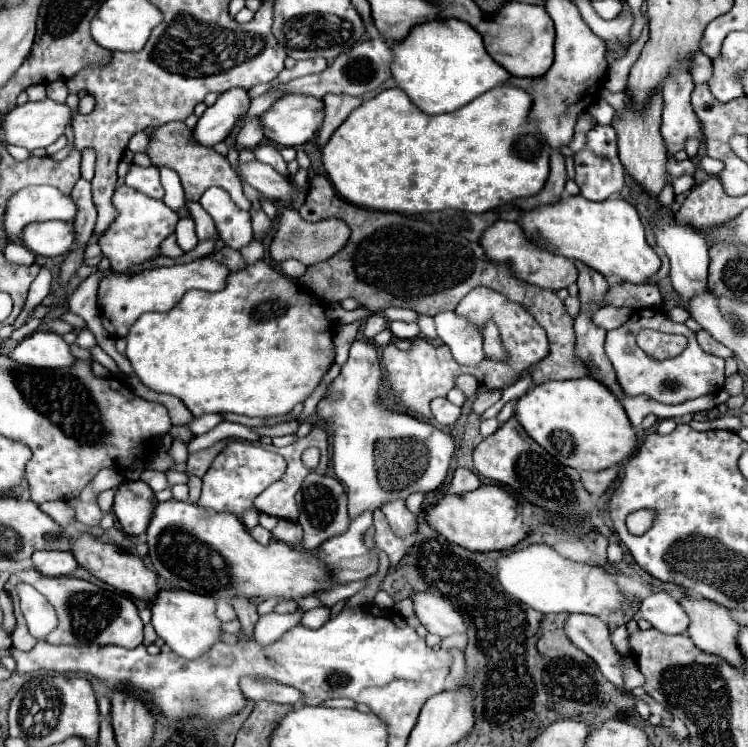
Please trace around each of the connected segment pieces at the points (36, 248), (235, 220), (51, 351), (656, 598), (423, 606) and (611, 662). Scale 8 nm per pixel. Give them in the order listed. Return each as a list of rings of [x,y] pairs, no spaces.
[[[34,222],[20,236],[22,244],[40,256],[64,256],[76,240],[74,222]]]
[[[212,186],[200,198],[202,208],[212,216],[220,240],[232,250],[242,250],[252,242],[252,224],[250,212],[240,210],[230,194],[218,186]]]
[[[36,330],[34,334],[26,336],[10,356],[20,364],[42,368],[64,368],[76,360],[70,354],[70,346],[64,342],[64,338],[48,330]]]
[[[666,592],[646,596],[640,606],[640,614],[664,634],[684,634],[688,630],[688,616],[684,608]]]
[[[414,594],[410,596],[414,600],[414,612],[422,626],[430,634],[436,634],[440,638],[452,636],[452,634],[466,634],[466,624],[462,616],[442,598],[430,596],[430,594]]]
[[[570,614],[564,624],[566,636],[572,640],[576,648],[586,652],[600,672],[618,688],[624,688],[622,682],[622,668],[620,668],[620,656],[612,646],[610,630],[608,626],[598,618],[590,614]]]

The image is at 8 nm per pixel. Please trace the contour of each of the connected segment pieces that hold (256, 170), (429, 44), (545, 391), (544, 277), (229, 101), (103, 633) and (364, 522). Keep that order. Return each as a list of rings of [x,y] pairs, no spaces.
[[[252,160],[252,162],[246,162],[246,164],[238,162],[236,172],[240,174],[240,178],[246,184],[256,188],[262,196],[276,198],[276,200],[282,200],[282,202],[292,202],[292,198],[296,196],[296,190],[292,186],[290,178],[280,176],[268,164],[262,164],[258,160]]]
[[[454,18],[420,24],[404,42],[392,44],[392,50],[392,76],[396,84],[426,114],[454,112],[480,94],[496,86],[506,86],[512,78],[512,74],[508,74],[500,64],[494,64],[490,54],[484,50],[482,36],[478,36],[470,24]]]
[[[588,376],[532,386],[516,402],[514,418],[532,440],[564,466],[576,470],[604,470],[620,464],[636,450],[636,434],[622,404],[604,384]]]
[[[498,220],[482,234],[480,244],[486,250],[486,256],[490,260],[506,262],[510,266],[510,270],[514,272],[514,276],[528,284],[536,284],[540,288],[550,288],[550,290],[560,290],[560,288],[568,288],[578,278],[578,272],[576,272],[576,266],[572,260],[568,260],[564,256],[556,256],[556,254],[548,252],[546,248],[530,242],[518,222]]]
[[[232,88],[218,96],[216,104],[210,106],[204,116],[198,120],[198,126],[194,128],[194,140],[200,144],[218,144],[222,142],[234,124],[244,118],[244,114],[250,108],[250,96],[248,90]]]
[[[24,568],[14,572],[8,582],[6,582],[6,592],[10,594],[14,602],[14,616],[16,616],[16,628],[10,634],[12,646],[18,650],[32,650],[36,646],[36,638],[30,636],[26,620],[22,612],[18,610],[18,594],[16,594],[16,584],[26,582],[32,584],[40,594],[52,602],[56,614],[58,614],[58,626],[44,638],[48,644],[70,644],[70,646],[86,646],[86,644],[116,644],[122,648],[136,648],[142,644],[142,620],[138,616],[138,610],[132,602],[132,598],[118,594],[118,592],[108,592],[98,588],[96,584],[90,584],[86,580],[78,580],[72,576],[58,576],[58,578],[48,578],[42,576],[34,568]]]
[[[364,512],[358,516],[350,528],[326,540],[318,548],[318,556],[330,568],[334,580],[338,584],[346,584],[352,580],[364,580],[378,570],[378,554],[364,544],[364,534],[372,526],[372,514]]]

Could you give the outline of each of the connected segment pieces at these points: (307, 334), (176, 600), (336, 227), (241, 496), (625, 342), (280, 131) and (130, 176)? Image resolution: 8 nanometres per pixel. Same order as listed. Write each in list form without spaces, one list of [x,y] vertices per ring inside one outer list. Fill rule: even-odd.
[[[256,262],[246,266],[244,270],[232,272],[228,276],[228,284],[224,290],[220,292],[202,292],[202,290],[190,290],[184,294],[184,298],[172,308],[172,312],[146,312],[142,314],[130,328],[128,336],[126,336],[126,358],[130,360],[134,374],[138,376],[138,380],[148,386],[150,390],[156,392],[164,392],[164,394],[172,394],[176,398],[180,398],[186,408],[198,418],[202,414],[210,414],[210,412],[218,412],[218,414],[226,414],[226,412],[234,412],[234,414],[244,414],[244,416],[256,416],[256,418],[270,418],[270,416],[280,416],[280,414],[288,414],[298,402],[304,402],[314,388],[320,384],[322,376],[328,372],[328,368],[334,362],[334,344],[332,344],[332,324],[326,320],[324,316],[324,304],[318,302],[316,298],[304,294],[298,284],[294,280],[290,280],[288,276],[276,272],[274,268],[270,268],[266,262]]]
[[[162,590],[150,604],[152,626],[160,638],[184,658],[200,658],[222,636],[222,622],[216,618],[216,600],[212,596],[198,596],[186,590]]]
[[[284,208],[278,218],[278,230],[270,244],[270,256],[276,262],[294,258],[306,266],[312,266],[312,264],[318,264],[318,262],[334,256],[346,244],[348,236],[350,236],[350,228],[338,218],[328,218],[328,220],[312,224],[312,222],[302,220],[302,216],[294,208]]]
[[[228,442],[226,448],[212,462],[210,472],[202,478],[204,484],[198,506],[214,508],[218,512],[234,512],[236,516],[242,516],[244,510],[254,506],[254,498],[282,476],[284,468],[286,462],[274,452],[268,452],[260,446],[252,446],[248,442]]]
[[[656,308],[634,310],[626,324],[622,324],[616,330],[610,330],[606,334],[606,356],[610,358],[610,362],[616,370],[618,382],[626,396],[644,394],[662,404],[682,404],[682,402],[694,400],[698,396],[716,394],[724,386],[724,360],[704,352],[696,342],[696,334],[690,328],[686,328],[684,324],[672,322],[662,310],[656,310]],[[642,328],[652,328],[652,330],[670,332],[670,334],[682,334],[688,338],[688,348],[676,358],[654,360],[636,344],[636,334]]]
[[[286,94],[262,114],[264,134],[280,146],[310,142],[324,120],[324,102],[314,96]]]
[[[132,164],[128,174],[126,174],[126,184],[144,192],[150,198],[162,200],[164,198],[164,188],[160,184],[160,170],[156,166],[136,166]]]

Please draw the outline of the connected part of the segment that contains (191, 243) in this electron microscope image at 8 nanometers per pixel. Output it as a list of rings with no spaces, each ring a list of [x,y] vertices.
[[[186,216],[186,218],[180,218],[178,220],[178,224],[176,224],[176,240],[178,240],[178,246],[184,252],[190,252],[198,244],[192,216]]]

